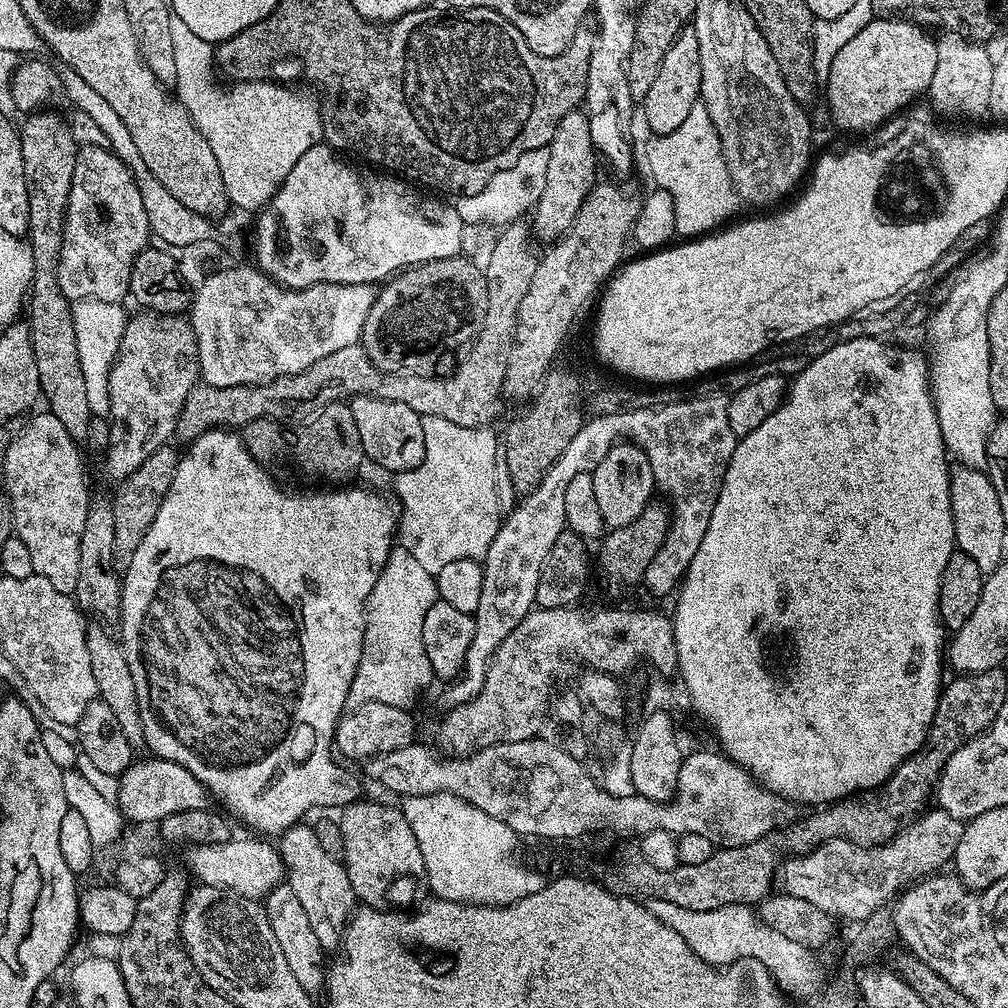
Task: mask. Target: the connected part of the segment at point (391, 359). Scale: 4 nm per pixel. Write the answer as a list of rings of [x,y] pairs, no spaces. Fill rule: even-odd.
[[[461,254],[431,260],[403,269],[377,291],[374,306],[370,306],[370,314],[360,330],[359,343],[363,344],[370,362],[374,362],[378,370],[409,372],[415,376],[438,376],[453,367],[454,359],[448,353],[448,348],[455,344],[467,345],[475,337],[486,318],[488,305],[488,283],[481,265],[471,264],[466,256]]]

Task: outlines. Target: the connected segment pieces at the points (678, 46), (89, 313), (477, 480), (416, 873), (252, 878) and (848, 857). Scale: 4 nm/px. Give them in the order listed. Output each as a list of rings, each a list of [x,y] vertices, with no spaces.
[[[691,26],[681,28],[680,33],[670,42],[670,48],[658,66],[658,74],[654,74],[654,82],[650,82],[650,90],[642,97],[644,116],[648,119],[648,128],[656,136],[665,136],[678,126],[690,114],[690,110],[700,100],[702,86],[702,58],[698,54],[698,34],[694,34]]]
[[[78,300],[72,305],[74,334],[78,338],[78,362],[82,362],[82,378],[86,378],[86,398],[90,398],[93,417],[100,418],[108,412],[108,392],[114,375],[112,363],[122,342],[124,328],[130,319],[124,313],[123,303],[102,302],[101,300]]]
[[[426,416],[422,419],[422,434],[426,450],[422,462],[405,472],[395,473],[398,501],[398,544],[410,550],[410,555],[427,572],[436,573],[458,558],[483,561],[494,534],[498,534],[502,511],[500,512],[500,488],[496,485],[496,464],[498,468],[498,436],[491,427],[467,428],[454,426],[446,418]]]
[[[361,798],[356,801],[355,804],[345,804],[342,811],[338,816],[338,823],[342,830],[342,846],[344,847],[344,854],[342,857],[342,863],[346,870],[346,874],[349,875],[351,886],[353,886],[353,892],[356,895],[357,901],[361,905],[369,908],[378,908],[381,910],[391,909],[400,900],[400,892],[412,892],[416,888],[415,880],[418,881],[424,875],[424,863],[422,862],[422,852],[418,850],[418,840],[414,838],[414,830],[410,830],[410,822],[404,820],[403,811],[399,807],[391,808],[388,804],[371,804],[367,798]]]
[[[233,838],[231,840],[223,840],[221,844],[197,844],[191,849],[192,852],[188,856],[188,860],[192,863],[191,875],[197,876],[200,884],[205,884],[211,888],[225,888],[227,892],[233,892],[239,896],[244,896],[248,900],[259,901],[268,895],[271,888],[276,887],[285,879],[286,869],[280,860],[280,854],[267,839],[252,838],[256,840],[239,840]]]
[[[932,808],[913,819],[911,824],[899,832],[894,839],[888,840],[884,844],[863,846],[852,840],[828,839],[803,856],[789,857],[783,861],[783,893],[806,900],[814,908],[824,911],[831,917],[840,916],[861,922],[876,910],[883,909],[904,887],[943,869],[940,867],[955,857],[958,843],[964,833],[964,825],[963,821],[954,818],[953,815]]]

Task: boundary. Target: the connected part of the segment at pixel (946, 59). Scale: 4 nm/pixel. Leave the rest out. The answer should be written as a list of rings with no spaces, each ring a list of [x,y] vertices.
[[[944,34],[936,40],[938,46],[938,70],[934,70],[934,78],[930,78],[930,86],[928,87],[927,99],[932,99],[932,104],[944,116],[961,116],[964,120],[976,120],[979,116],[987,117],[989,115],[988,107],[990,106],[990,82],[994,82],[994,66],[990,66],[990,54],[987,47],[983,43],[977,42],[975,39],[969,38],[964,34]]]

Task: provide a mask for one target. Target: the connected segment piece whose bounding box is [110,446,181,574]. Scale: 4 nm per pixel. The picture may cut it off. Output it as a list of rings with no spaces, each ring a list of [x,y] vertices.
[[[172,446],[154,450],[134,474],[130,474],[119,485],[116,497],[110,503],[114,510],[114,566],[122,574],[130,566],[130,558],[134,558],[142,538],[146,538],[146,530],[154,522],[158,514],[158,506],[162,506],[162,498],[166,498],[166,490],[170,490],[170,482],[174,482],[174,470],[178,470],[181,453],[175,452]]]

